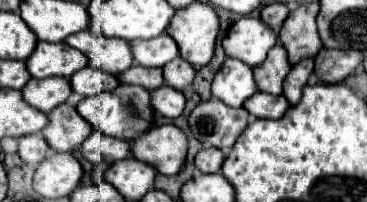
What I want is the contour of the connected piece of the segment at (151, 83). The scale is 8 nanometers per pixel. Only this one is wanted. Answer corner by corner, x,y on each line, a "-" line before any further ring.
141,65
129,67
129,71
123,71
123,75
117,75
117,79
119,79
119,83
141,85
141,87
145,87
149,91
163,85
161,69
147,69
147,67
141,67

